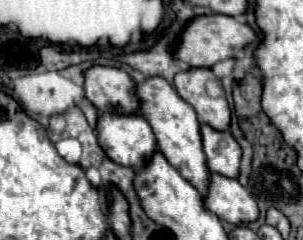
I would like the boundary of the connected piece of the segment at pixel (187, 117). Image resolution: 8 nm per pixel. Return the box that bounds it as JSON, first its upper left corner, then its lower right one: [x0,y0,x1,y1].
[136,78,210,196]

